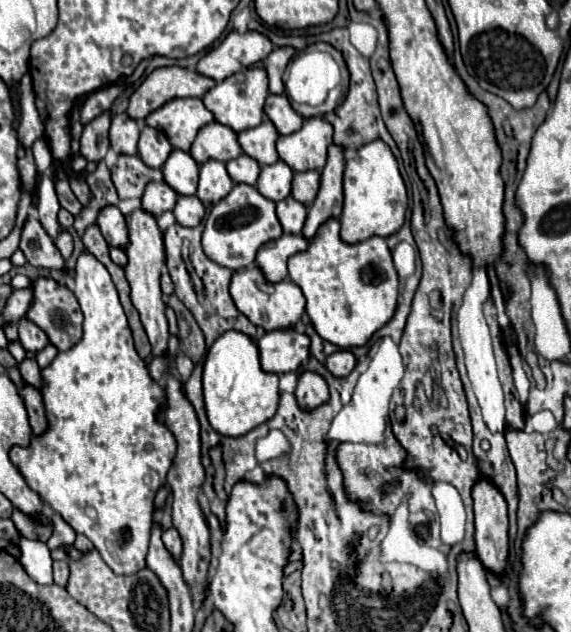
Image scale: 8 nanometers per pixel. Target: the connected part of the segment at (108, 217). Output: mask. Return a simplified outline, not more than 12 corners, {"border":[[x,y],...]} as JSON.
{"border":[[108,205],[98,225],[110,247],[128,247],[126,219]]}

